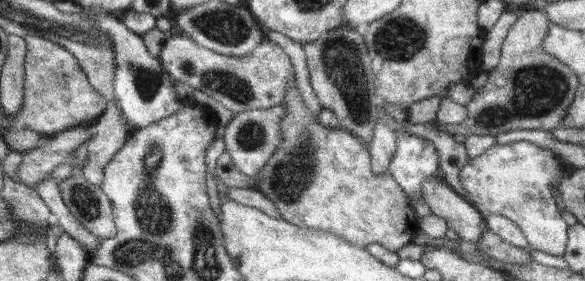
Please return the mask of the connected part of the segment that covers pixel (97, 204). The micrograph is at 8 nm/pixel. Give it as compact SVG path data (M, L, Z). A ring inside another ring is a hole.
M72 175L60 182L60 195L66 207L80 223L98 238L111 238L116 235L117 227L114 223L111 201L103 192L101 186L92 184L83 175Z

